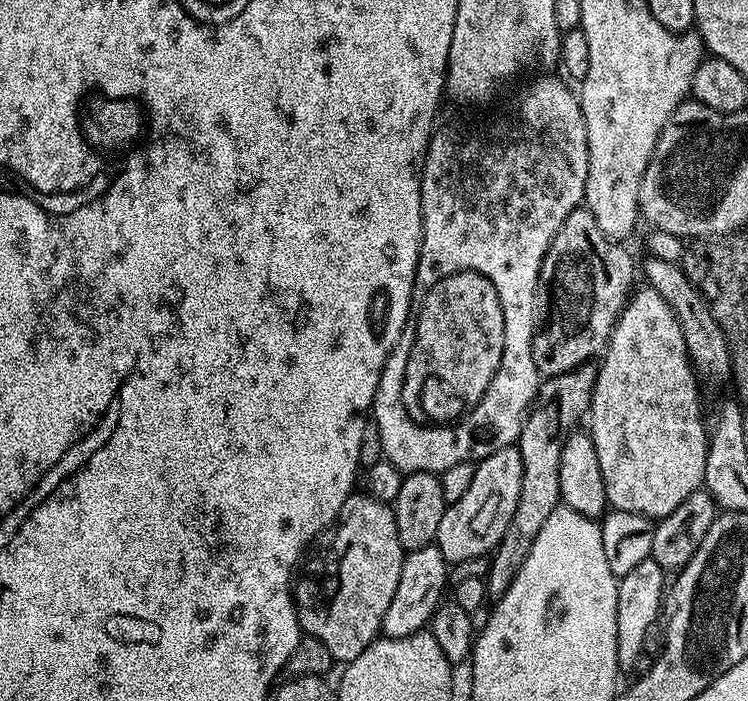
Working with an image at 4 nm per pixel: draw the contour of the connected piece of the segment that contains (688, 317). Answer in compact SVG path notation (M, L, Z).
M651 258L645 260L644 268L642 264L642 272L648 275L647 283L650 287L672 307L672 311L678 318L688 347L688 359L692 361L695 371L703 379L705 376L714 387L727 389L732 379L732 359L728 349L728 340L714 318L712 306L704 301L704 296L697 290L696 285L691 284L686 278L680 264Z

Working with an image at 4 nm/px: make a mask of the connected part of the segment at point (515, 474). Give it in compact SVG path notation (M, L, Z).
M516 446L489 451L476 464L474 479L470 481L466 494L445 507L442 522L438 525L434 543L442 550L449 565L476 560L487 548L492 550L497 547L516 513L518 494L522 494L523 473L522 454Z

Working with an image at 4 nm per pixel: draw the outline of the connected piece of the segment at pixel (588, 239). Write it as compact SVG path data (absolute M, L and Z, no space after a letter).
M586 206L575 208L566 222L562 222L544 255L540 286L536 293L536 329L532 349L541 377L557 376L579 368L580 365L589 363L593 359L591 356L596 351L597 355L607 345L612 329L625 307L632 275L638 272L637 265L636 268L632 265L631 254L624 247L623 243L608 240L606 234L598 230L598 222L594 222L594 214Z

